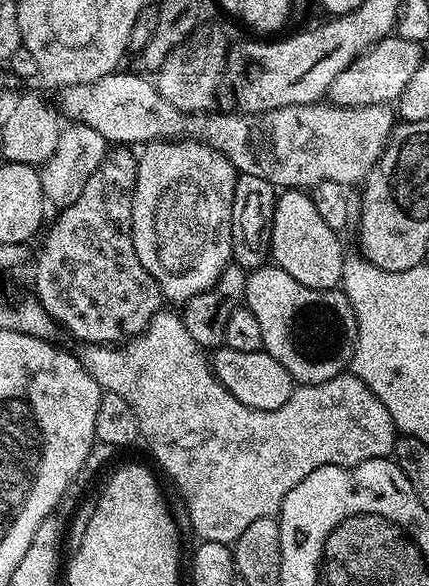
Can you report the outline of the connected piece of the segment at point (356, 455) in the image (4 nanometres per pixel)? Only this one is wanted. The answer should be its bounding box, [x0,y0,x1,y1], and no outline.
[80,311,395,546]

